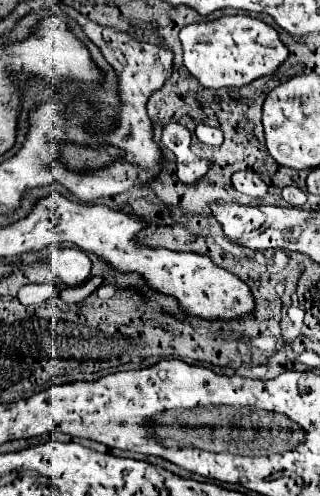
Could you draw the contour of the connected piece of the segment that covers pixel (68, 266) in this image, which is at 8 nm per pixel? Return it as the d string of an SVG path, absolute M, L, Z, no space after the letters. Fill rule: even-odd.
M53 244L49 248L43 264L49 266L67 286L83 284L85 278L89 278L89 272L93 266L91 258L81 248L75 248L75 246L69 248L69 246L59 246L59 244Z

